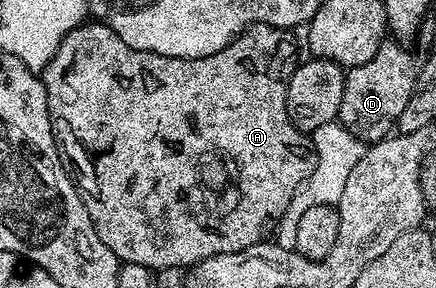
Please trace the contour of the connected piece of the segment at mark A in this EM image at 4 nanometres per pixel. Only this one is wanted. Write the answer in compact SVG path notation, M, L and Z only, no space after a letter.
M85 21L70 33L66 33L54 57L50 57L42 72L50 121L62 148L63 158L74 172L76 189L80 192L84 208L90 213L90 221L100 240L116 254L121 264L133 263L149 269L188 269L194 263L201 263L203 259L222 253L238 253L238 249L263 243L275 232L280 218L290 205L290 197L294 197L298 185L302 185L302 181L310 177L316 164L316 150L312 148L311 138L296 128L294 121L290 121L288 112L287 82L290 68L293 66L292 54L296 51L288 35L291 34L285 28L255 23L246 28L233 43L226 45L226 49L210 53L210 57L167 59L158 53L126 45L126 41L122 41L122 37L114 33L114 29L99 21Z

